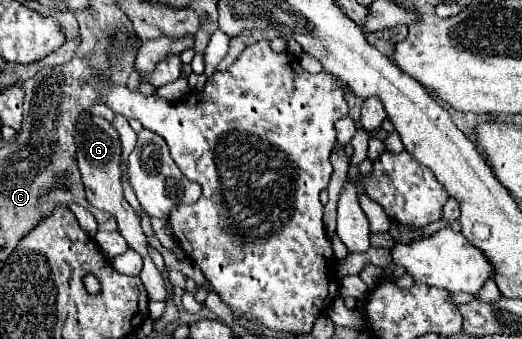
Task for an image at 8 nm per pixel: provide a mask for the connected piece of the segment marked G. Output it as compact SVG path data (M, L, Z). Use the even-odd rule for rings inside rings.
M82 114L76 122L76 162L78 170L86 188L86 198L88 202L104 212L110 212L118 220L118 230L128 242L132 250L138 254L148 254L148 240L142 230L140 218L134 212L134 208L126 202L124 198L124 188L122 188L122 146L120 146L120 136L114 130L114 126L100 118L100 116L90 116Z

